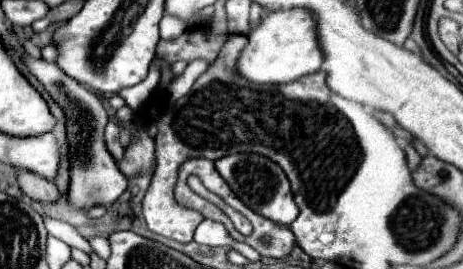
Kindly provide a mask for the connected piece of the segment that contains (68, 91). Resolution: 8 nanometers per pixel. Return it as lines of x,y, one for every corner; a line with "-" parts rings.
23,55
31,75
35,75
43,87
49,91
49,95
65,109
67,115
67,137
69,137
69,149
71,149
71,185
67,201
75,207
93,207
93,205
105,205
109,207
125,189
127,189
127,177
117,169
115,159
107,153
103,131
109,121
109,115
93,91
85,89
83,85
75,83
71,77
67,77
57,65
47,63
45,59
33,59
29,55

